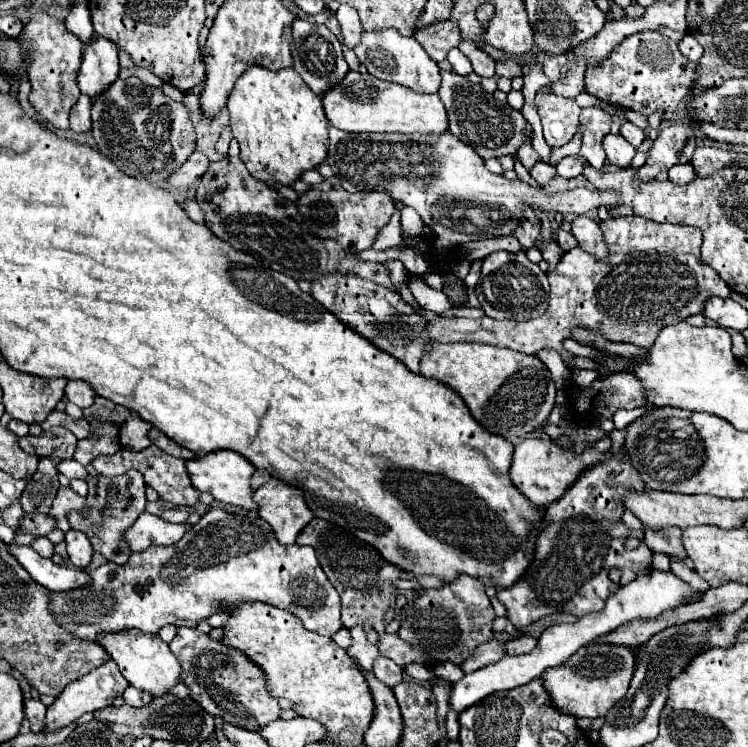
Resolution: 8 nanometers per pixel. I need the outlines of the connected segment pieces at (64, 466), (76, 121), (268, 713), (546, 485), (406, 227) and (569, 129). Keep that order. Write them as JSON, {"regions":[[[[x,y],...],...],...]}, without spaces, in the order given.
{"regions":[[[[63,460],[57,466],[58,471],[65,475],[67,478],[87,478],[87,470],[85,470],[85,466],[81,466],[81,464],[77,464],[75,460]]],[[[81,96],[79,102],[71,110],[71,130],[73,132],[89,132],[91,130],[91,100]]],[[[181,626],[177,636],[169,644],[171,652],[181,664],[181,682],[189,688],[191,698],[201,704],[209,714],[221,716],[239,728],[257,730],[279,718],[281,708],[277,698],[265,690],[265,676],[257,664],[253,664],[243,652],[225,646],[221,640],[211,640],[195,628]]],[[[527,438],[519,444],[515,444],[513,464],[511,464],[511,480],[521,492],[535,504],[547,506],[555,500],[559,500],[573,482],[577,482],[577,476],[585,472],[585,468],[593,468],[593,464],[605,462],[605,454],[589,448],[581,454],[575,454],[573,450],[563,450],[559,444],[553,444],[553,440],[539,440],[539,438]]],[[[409,206],[401,208],[401,230],[407,236],[419,236],[419,230],[423,228],[423,220],[417,216],[417,212]]],[[[543,86],[537,92],[537,108],[549,146],[563,146],[573,140],[581,114],[581,108],[575,104],[575,100],[557,96]]]]}

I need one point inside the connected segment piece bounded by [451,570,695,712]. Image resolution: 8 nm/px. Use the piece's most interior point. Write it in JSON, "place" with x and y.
{"place":[649,595]}

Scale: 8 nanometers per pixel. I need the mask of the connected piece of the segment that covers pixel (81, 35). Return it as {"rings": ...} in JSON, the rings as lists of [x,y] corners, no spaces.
{"rings":[[[75,2],[69,16],[65,18],[65,28],[75,34],[83,44],[89,44],[93,34],[93,24],[89,16],[89,8],[85,2]]]}

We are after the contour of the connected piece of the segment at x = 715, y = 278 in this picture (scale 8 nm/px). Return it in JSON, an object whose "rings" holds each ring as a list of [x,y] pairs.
{"rings":[[[627,216],[601,222],[601,230],[609,246],[609,256],[605,260],[595,260],[577,246],[563,254],[555,272],[547,272],[551,300],[543,316],[527,322],[493,320],[489,316],[479,320],[437,318],[427,322],[427,336],[433,342],[483,342],[523,354],[537,354],[543,348],[553,348],[563,356],[565,364],[571,366],[573,354],[563,348],[563,340],[571,338],[575,326],[601,332],[611,342],[649,348],[663,328],[667,314],[685,320],[703,312],[707,298],[727,298],[731,294],[719,274],[701,260],[701,234],[697,236],[697,228]]]}

